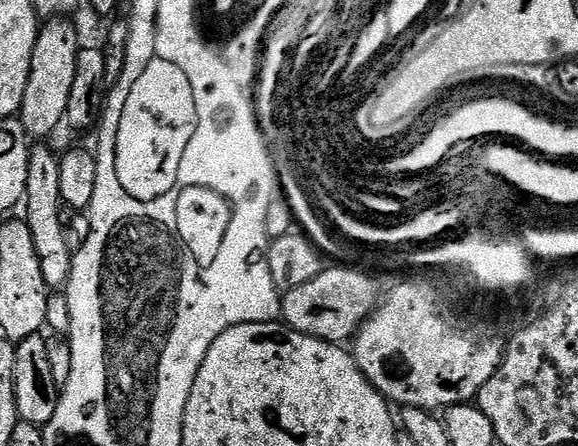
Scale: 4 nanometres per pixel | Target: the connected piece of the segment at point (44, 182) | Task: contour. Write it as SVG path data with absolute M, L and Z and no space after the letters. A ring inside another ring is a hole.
M36 143L31 146L28 154L28 178L26 179L26 191L24 201L28 205L26 220L30 227L30 235L34 235L34 251L38 251L38 263L42 267L42 279L47 283L49 290L63 290L70 279L72 270L73 246L68 246L68 237L64 234L64 225L60 222L60 209L62 210L62 179L60 178L60 157L52 149L47 149L47 144Z

